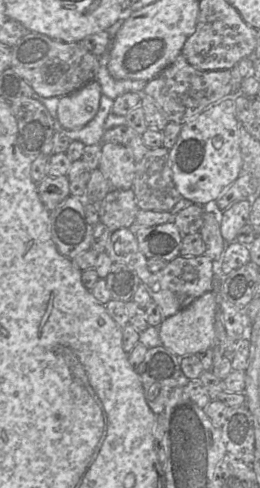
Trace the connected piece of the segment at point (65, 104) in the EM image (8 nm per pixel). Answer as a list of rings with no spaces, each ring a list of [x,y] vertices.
[[[93,80],[76,92],[59,98],[57,121],[64,129],[82,129],[98,112],[101,96],[101,86]]]

